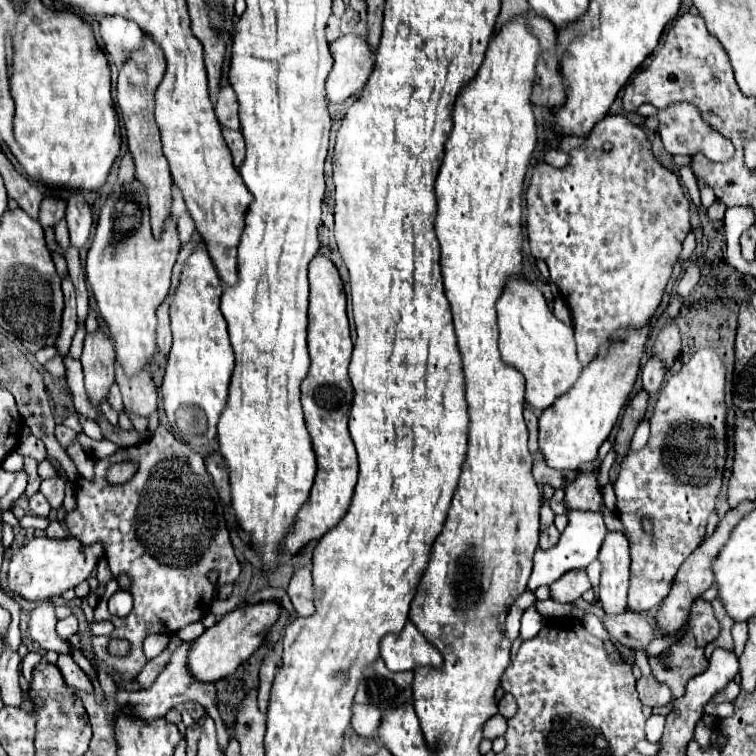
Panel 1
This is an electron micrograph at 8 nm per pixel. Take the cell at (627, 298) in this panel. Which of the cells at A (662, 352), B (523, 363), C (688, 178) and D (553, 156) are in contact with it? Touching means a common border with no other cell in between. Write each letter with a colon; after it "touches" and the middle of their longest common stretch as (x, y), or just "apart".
A: apart
B: touches (575, 349)
C: touches (684, 188)
D: touches (555, 166)

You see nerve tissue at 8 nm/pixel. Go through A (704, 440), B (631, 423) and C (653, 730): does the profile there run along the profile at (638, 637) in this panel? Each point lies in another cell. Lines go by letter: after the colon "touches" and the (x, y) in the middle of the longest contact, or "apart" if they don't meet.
A: touches (636, 612)
B: apart
C: apart

